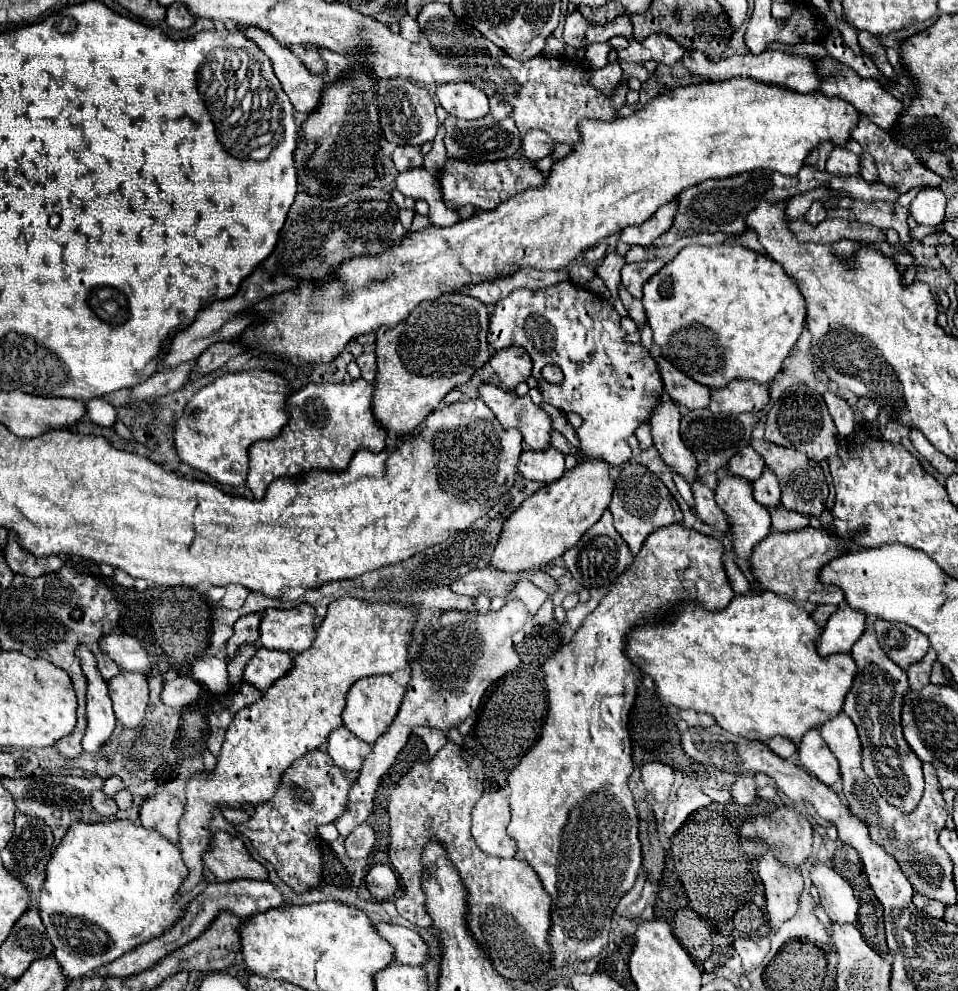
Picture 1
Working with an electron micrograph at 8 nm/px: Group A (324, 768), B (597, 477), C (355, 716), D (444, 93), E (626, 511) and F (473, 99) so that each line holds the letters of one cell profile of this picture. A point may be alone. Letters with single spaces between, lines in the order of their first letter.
A
B
C
D F
E

